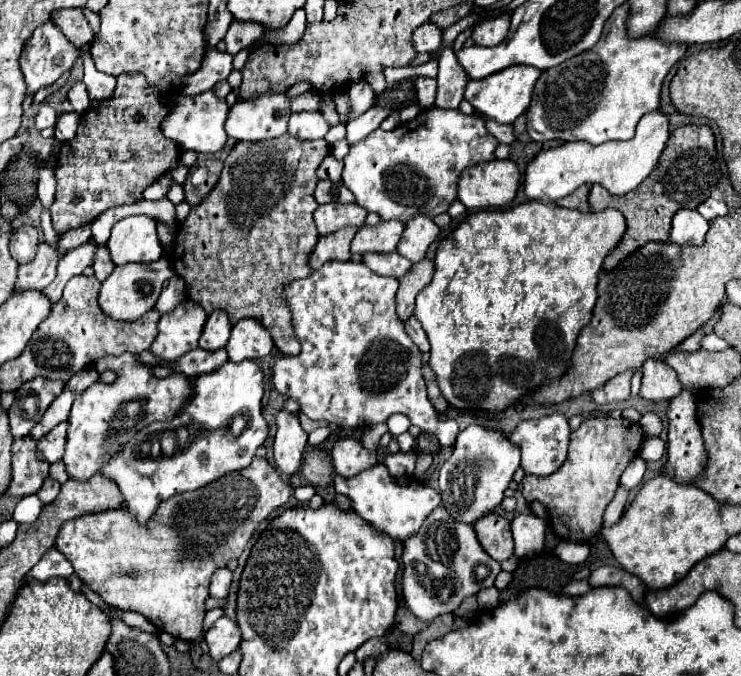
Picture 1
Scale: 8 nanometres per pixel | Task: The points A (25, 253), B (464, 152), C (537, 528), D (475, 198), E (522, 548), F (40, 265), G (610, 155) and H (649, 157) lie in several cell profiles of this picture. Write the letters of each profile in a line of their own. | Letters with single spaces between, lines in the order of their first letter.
A
B
C E
D
F
G H

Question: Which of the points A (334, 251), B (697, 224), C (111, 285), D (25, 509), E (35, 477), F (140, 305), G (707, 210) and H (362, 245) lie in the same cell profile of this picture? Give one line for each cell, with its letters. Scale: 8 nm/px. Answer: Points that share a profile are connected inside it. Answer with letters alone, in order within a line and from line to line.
A
B
C F
D
E
G
H

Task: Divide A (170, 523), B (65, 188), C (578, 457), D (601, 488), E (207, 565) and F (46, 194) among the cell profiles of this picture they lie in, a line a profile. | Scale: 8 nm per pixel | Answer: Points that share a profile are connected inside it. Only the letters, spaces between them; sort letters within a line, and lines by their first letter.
A E
B
C D
F

